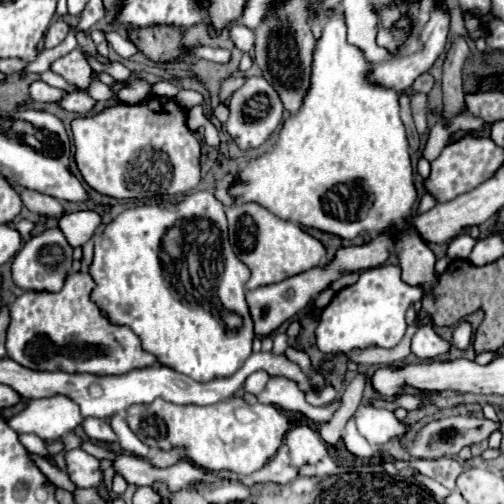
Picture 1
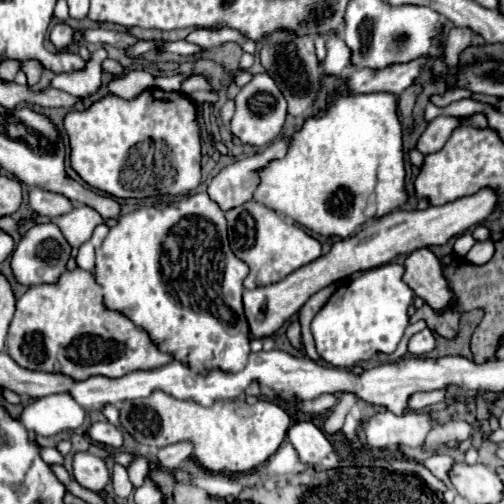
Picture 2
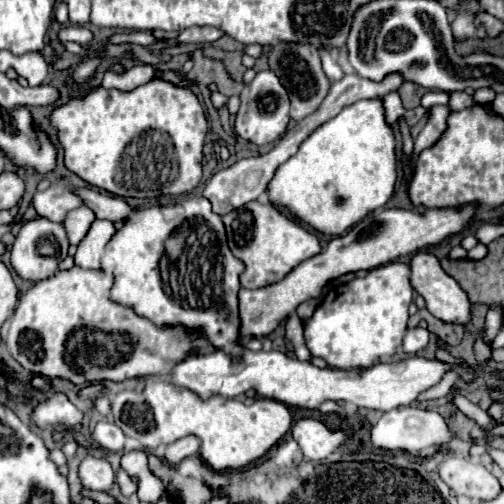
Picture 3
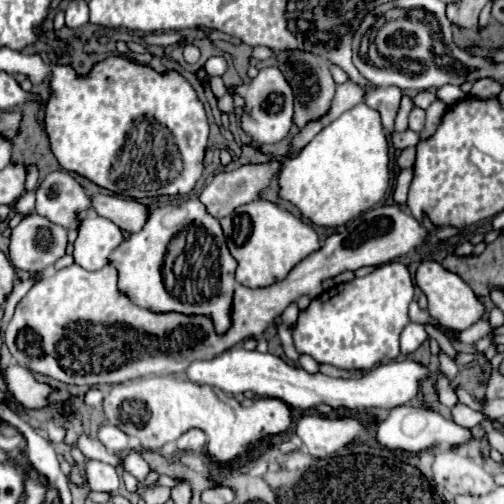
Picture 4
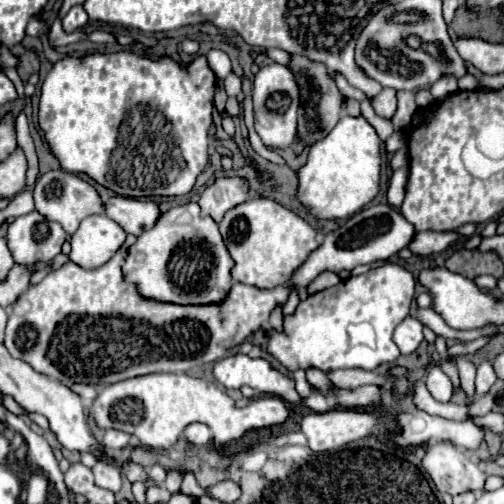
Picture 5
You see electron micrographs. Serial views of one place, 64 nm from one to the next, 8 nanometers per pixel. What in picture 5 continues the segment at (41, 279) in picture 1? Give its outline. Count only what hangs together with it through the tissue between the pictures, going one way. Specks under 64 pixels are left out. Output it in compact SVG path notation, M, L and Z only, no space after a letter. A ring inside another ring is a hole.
M38 212L16 218L8 228L8 248L16 264L48 264L62 252L66 232Z

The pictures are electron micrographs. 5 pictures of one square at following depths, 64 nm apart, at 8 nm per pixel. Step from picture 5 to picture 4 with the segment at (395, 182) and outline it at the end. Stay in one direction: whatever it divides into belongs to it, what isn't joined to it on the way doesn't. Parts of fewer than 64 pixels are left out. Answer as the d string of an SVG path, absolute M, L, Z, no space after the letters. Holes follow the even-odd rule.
M402 170L398 180L396 180L396 188L394 188L394 200L398 204L406 202L406 194L408 194L408 186L412 182L412 170Z

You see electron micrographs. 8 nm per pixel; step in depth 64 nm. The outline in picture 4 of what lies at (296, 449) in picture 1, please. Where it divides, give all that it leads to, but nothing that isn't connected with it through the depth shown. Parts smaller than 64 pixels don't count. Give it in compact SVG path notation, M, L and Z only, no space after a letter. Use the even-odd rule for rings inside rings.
M302 416L296 424L296 434L304 450L314 458L328 458L364 432L356 418L320 418Z

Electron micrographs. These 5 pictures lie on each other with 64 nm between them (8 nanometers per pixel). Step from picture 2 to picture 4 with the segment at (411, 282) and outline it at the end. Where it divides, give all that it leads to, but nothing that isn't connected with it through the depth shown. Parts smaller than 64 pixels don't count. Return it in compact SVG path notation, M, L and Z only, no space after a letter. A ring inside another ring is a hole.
M422 260L420 266L416 268L416 286L426 294L428 298L428 312L432 318L436 318L442 326L446 328L454 328L454 330L466 330L468 326L476 324L482 314L484 314L484 306L482 302L474 296L474 292L470 290L470 286L460 280L460 276L448 272L446 268L442 268L438 262L434 260Z

